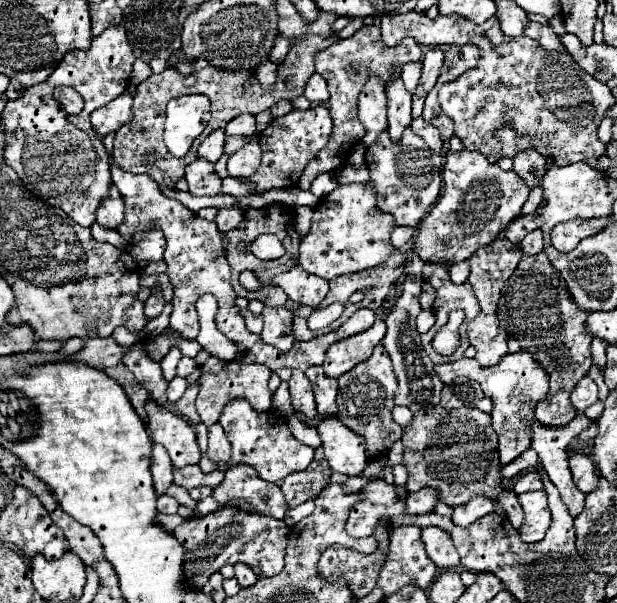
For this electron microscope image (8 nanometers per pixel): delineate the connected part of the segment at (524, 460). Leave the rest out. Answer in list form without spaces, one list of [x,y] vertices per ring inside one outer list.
[[[528,448],[528,450],[526,450],[524,454],[520,454],[516,460],[512,460],[512,462],[506,464],[506,466],[502,466],[502,468],[500,468],[500,474],[502,474],[502,478],[512,478],[512,476],[516,476],[516,474],[522,472],[522,470],[534,468],[538,462],[540,462],[540,458],[536,456],[536,452],[532,452],[532,448]]]

